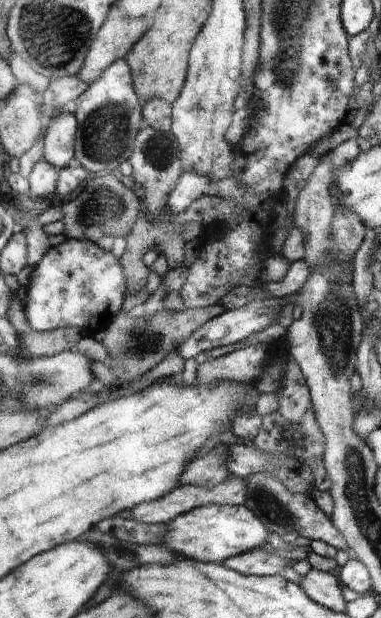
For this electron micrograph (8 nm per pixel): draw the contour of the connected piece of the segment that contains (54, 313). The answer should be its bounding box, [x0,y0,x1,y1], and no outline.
[27,239,127,336]

